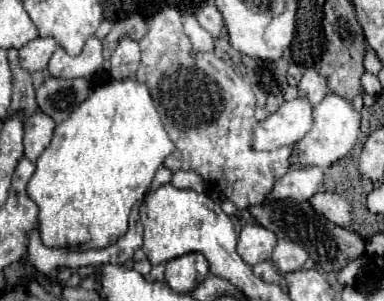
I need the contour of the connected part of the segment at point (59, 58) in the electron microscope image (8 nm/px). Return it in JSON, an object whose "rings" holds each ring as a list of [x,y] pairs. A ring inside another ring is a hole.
{"rings":[[[91,37],[83,51],[75,57],[67,55],[65,49],[57,47],[55,53],[49,59],[49,73],[53,77],[63,77],[63,79],[75,79],[75,77],[91,77],[97,73],[103,65],[103,47],[97,37]]]}

